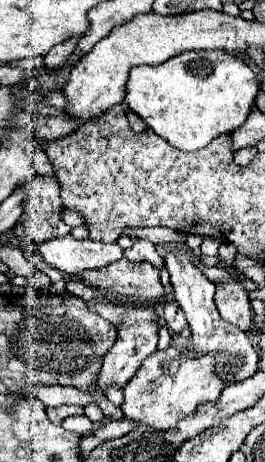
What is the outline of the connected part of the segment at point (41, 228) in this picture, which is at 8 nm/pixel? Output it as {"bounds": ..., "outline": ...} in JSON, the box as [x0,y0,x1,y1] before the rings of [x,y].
{"bounds":[20,175,70,245],"outline":[[[36,175],[28,185],[28,203],[20,218],[25,237],[36,245],[42,245],[48,239],[68,235],[70,227],[64,225],[60,215],[62,203],[58,181]]]}

